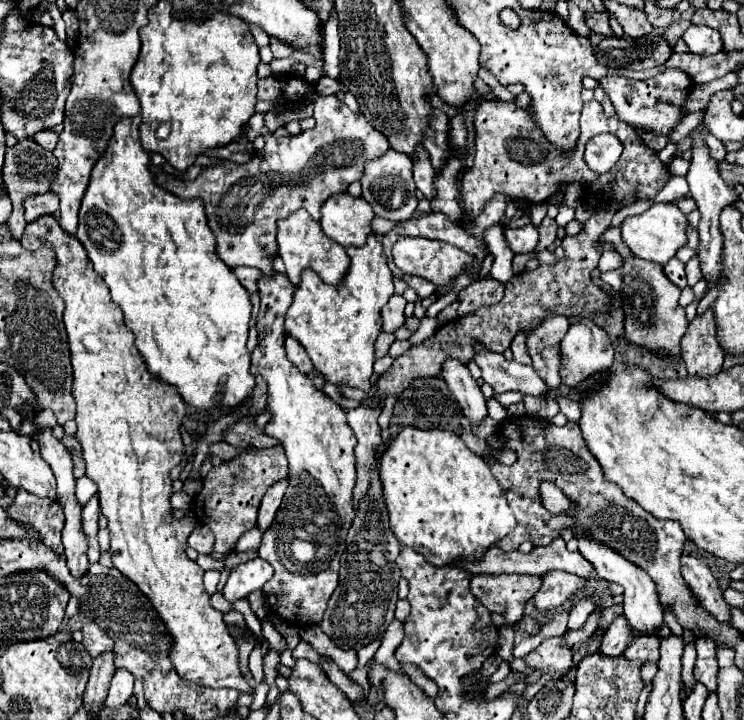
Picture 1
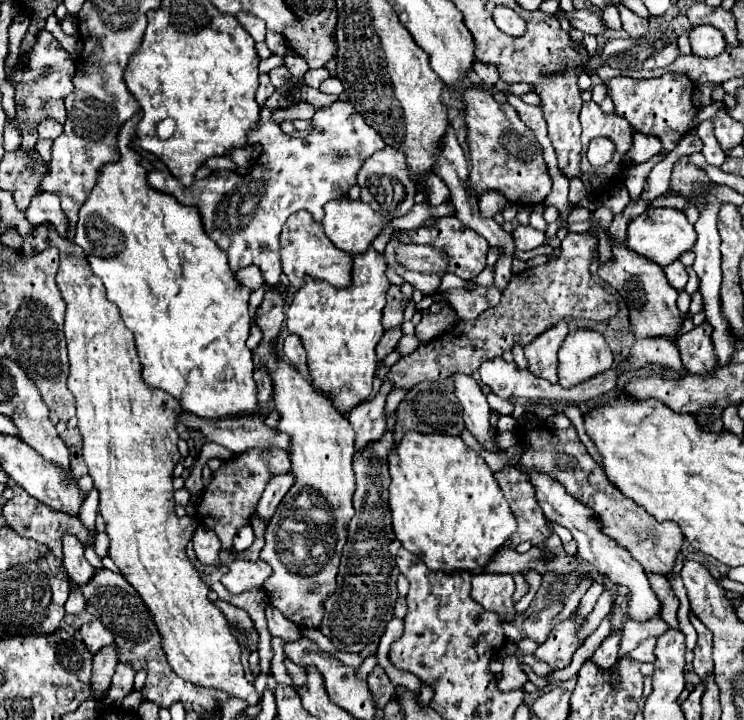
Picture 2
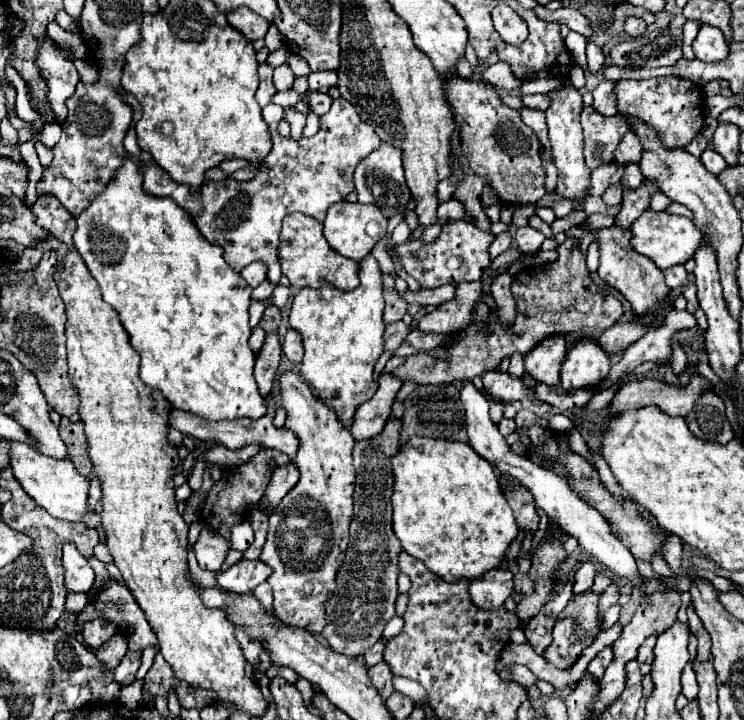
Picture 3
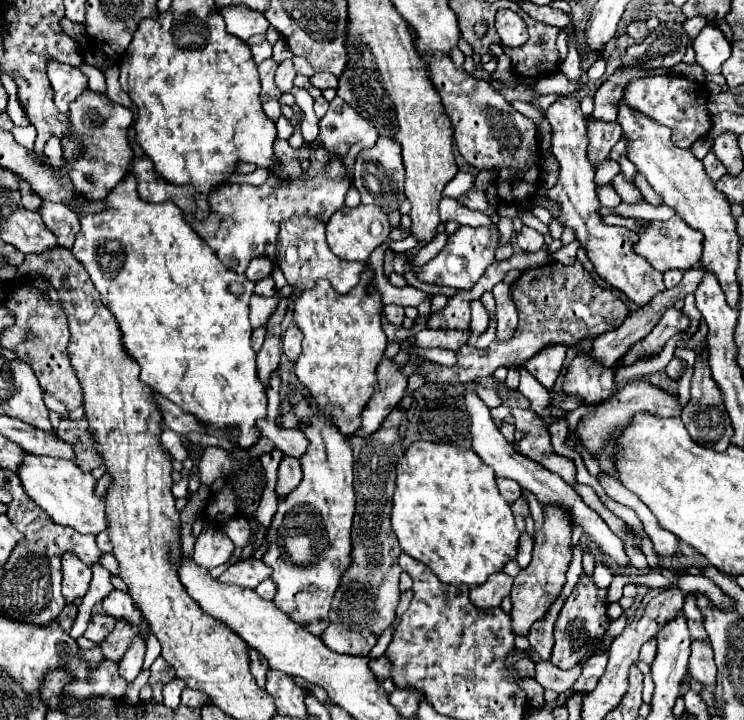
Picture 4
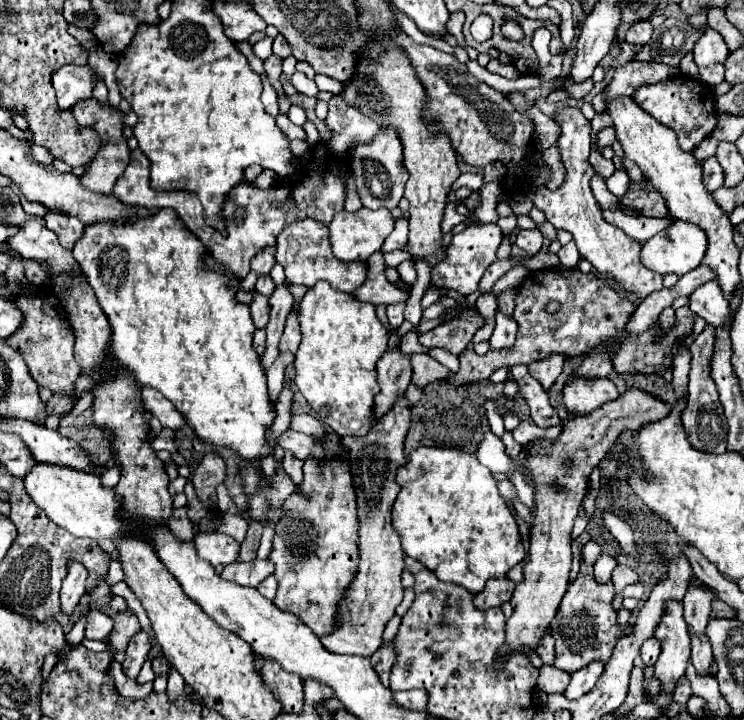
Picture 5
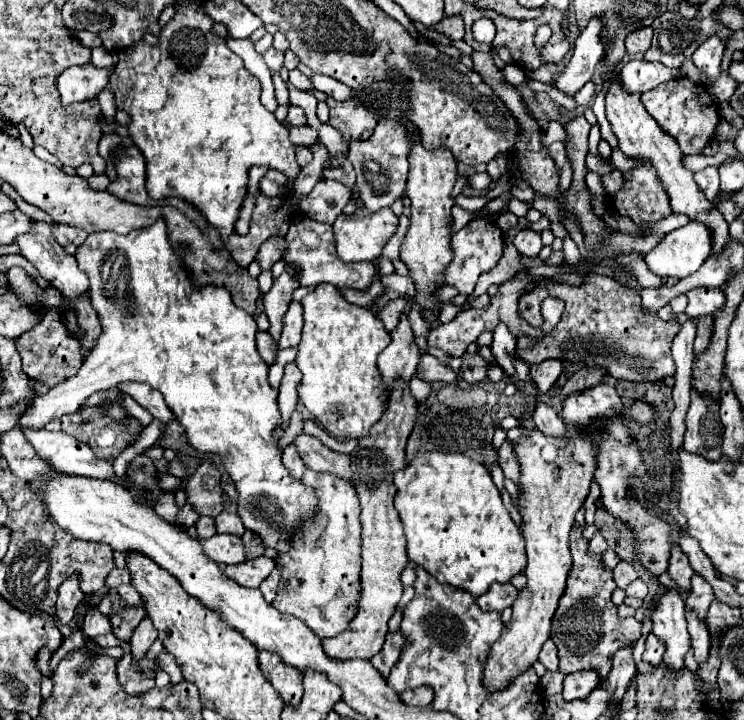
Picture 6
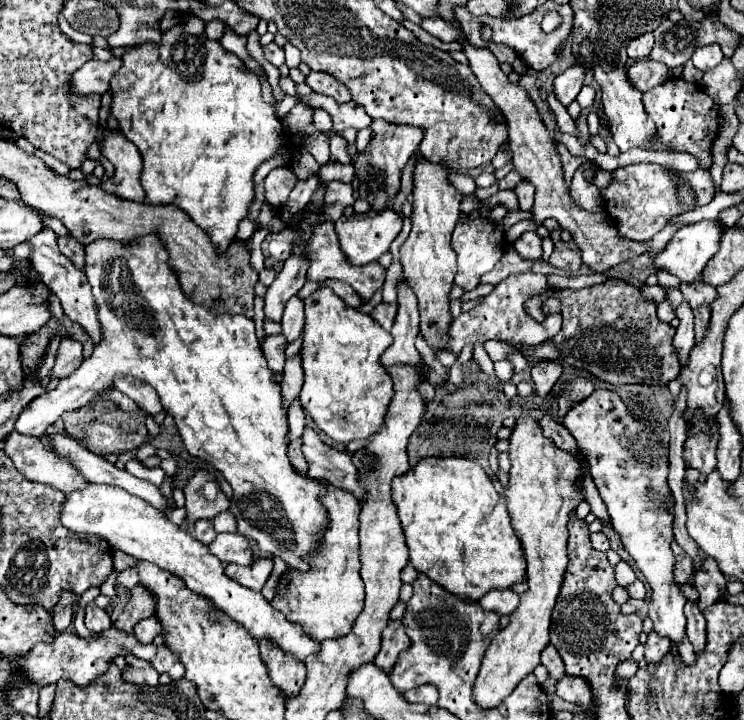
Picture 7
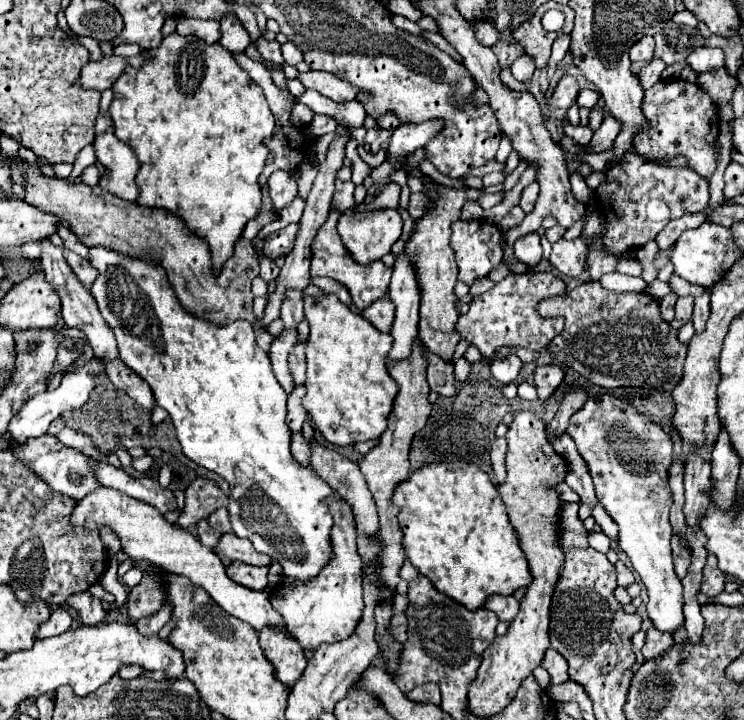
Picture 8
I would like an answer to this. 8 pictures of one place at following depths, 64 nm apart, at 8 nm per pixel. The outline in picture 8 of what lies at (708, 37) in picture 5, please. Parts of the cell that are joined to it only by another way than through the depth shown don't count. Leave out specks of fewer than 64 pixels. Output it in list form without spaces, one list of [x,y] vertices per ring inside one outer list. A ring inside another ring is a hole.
[[[696,48],[688,56],[688,64],[698,74],[708,72],[708,70],[716,70],[724,64],[724,52],[720,48]]]

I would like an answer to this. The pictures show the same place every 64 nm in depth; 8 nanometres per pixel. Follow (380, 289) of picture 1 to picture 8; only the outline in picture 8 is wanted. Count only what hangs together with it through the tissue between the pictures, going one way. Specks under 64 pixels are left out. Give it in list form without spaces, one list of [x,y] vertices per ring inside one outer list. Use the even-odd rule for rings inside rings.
[[[334,294],[324,296],[304,296],[304,314],[310,324],[310,336],[306,340],[306,396],[302,406],[310,414],[314,426],[322,436],[332,444],[356,444],[370,438],[378,438],[386,430],[386,418],[392,410],[394,396],[398,394],[398,384],[390,378],[386,370],[386,354],[392,346],[392,336],[382,334],[378,328],[372,328],[364,316],[352,312],[342,304]]]

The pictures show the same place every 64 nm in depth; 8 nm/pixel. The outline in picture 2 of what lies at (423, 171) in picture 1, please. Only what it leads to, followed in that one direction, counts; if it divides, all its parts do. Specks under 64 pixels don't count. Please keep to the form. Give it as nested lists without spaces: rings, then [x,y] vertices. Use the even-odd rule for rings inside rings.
[[[428,172],[428,176],[424,176],[424,184],[428,184],[428,192],[426,192],[426,202],[430,204],[444,204],[448,200],[448,186],[434,174],[434,172]]]

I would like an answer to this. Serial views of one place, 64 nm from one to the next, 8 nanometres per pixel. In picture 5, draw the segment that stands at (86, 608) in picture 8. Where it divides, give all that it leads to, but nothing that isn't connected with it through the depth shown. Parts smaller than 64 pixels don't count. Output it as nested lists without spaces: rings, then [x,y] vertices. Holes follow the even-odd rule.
[[[100,610],[88,612],[88,624],[86,624],[86,638],[90,640],[102,640],[112,630],[112,618]]]

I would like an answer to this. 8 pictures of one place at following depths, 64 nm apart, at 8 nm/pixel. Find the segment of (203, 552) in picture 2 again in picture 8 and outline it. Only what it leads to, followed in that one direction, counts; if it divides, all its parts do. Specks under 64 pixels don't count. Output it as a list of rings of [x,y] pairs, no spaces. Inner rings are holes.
[[[222,534],[222,538],[218,540],[214,552],[220,556],[220,558],[228,558],[228,560],[240,560],[240,562],[246,562],[246,564],[252,564],[252,566],[266,566],[270,564],[270,556],[266,554],[260,554],[252,548],[252,542],[250,540],[244,540],[244,538],[238,538],[236,534]]]

